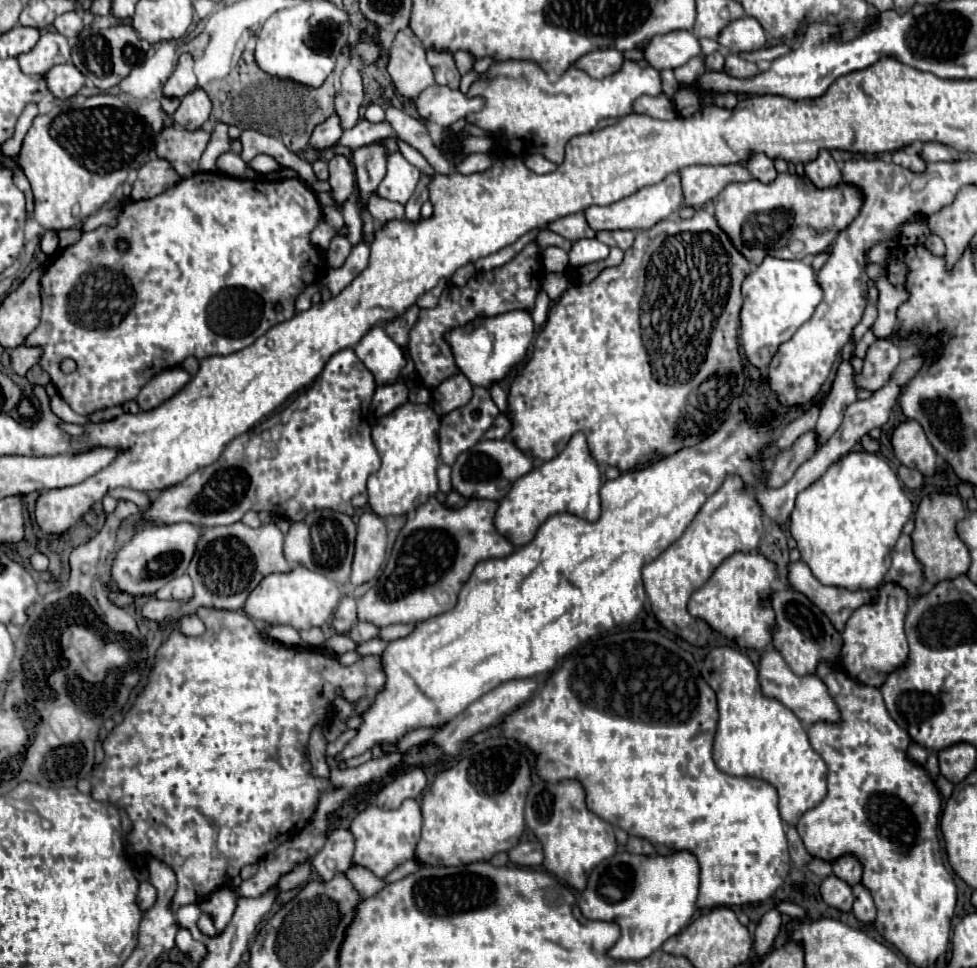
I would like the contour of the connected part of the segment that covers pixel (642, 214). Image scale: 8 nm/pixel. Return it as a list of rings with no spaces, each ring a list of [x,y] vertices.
[[[671,173],[669,177],[665,177],[663,183],[639,189],[637,193],[633,193],[633,195],[629,195],[613,205],[605,205],[605,207],[591,205],[583,213],[585,213],[589,227],[595,233],[599,233],[599,231],[625,231],[625,229],[627,231],[641,231],[641,229],[651,229],[655,223],[667,219],[681,205],[683,205],[683,193],[681,193],[681,185],[679,185],[679,175]]]

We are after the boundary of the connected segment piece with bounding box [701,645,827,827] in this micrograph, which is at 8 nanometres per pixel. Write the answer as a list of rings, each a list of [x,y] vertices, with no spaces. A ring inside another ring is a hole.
[[[715,647],[709,651],[709,655],[703,661],[701,675],[705,683],[715,691],[717,695],[717,705],[719,705],[719,727],[715,733],[715,743],[713,743],[713,759],[715,765],[727,773],[727,775],[737,775],[737,777],[755,777],[771,783],[777,793],[779,793],[779,813],[781,819],[787,825],[797,825],[799,817],[817,807],[823,797],[827,795],[827,767],[825,761],[821,759],[819,753],[813,751],[807,739],[807,731],[803,729],[801,721],[779,701],[763,697],[757,681],[757,667],[751,663],[747,655],[733,647]]]

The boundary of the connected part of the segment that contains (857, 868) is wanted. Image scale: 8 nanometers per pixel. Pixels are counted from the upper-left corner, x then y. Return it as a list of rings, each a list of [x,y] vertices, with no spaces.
[[[845,855],[845,857],[841,857],[841,859],[837,859],[833,863],[833,873],[853,887],[853,885],[857,885],[861,881],[863,869],[861,869],[861,865],[859,865],[859,861],[855,857]]]

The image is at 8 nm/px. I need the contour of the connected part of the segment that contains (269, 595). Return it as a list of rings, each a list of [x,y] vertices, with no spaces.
[[[297,565],[289,573],[273,573],[267,575],[249,595],[245,603],[245,613],[249,617],[261,619],[265,623],[285,623],[301,629],[311,627],[323,627],[327,625],[329,617],[333,615],[337,603],[339,603],[341,591],[333,579],[327,579],[321,573],[313,573],[311,569],[305,569],[303,565]]]

